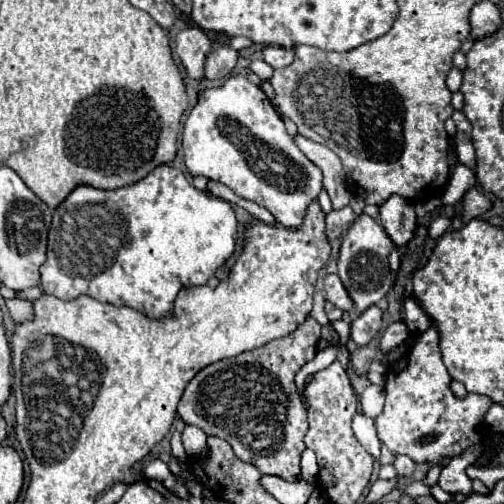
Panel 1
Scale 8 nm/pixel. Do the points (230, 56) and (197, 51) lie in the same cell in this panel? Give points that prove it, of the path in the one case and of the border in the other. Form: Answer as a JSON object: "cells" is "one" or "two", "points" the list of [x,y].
{"cells":"two","points":[[205,82],[205,61],[207,60],[207,55],[210,53],[210,50],[212,50],[214,47]]}

